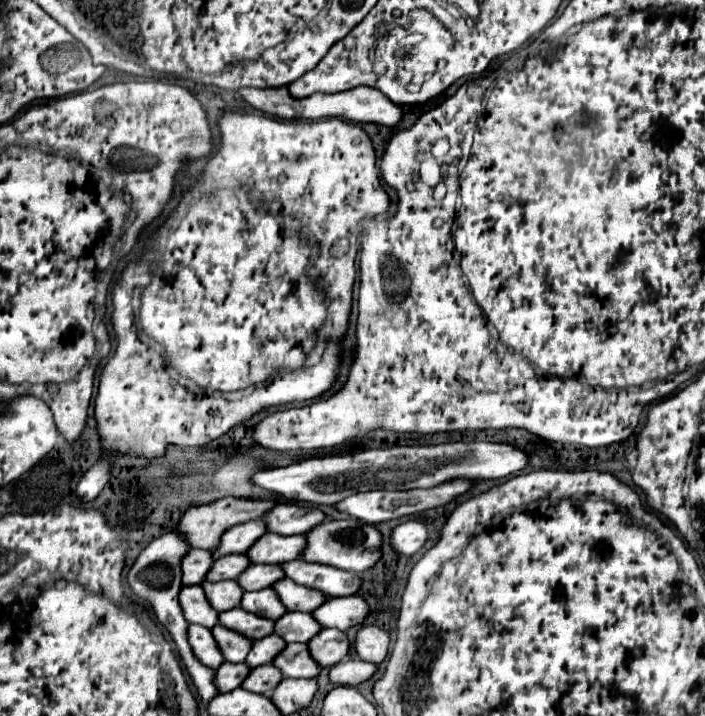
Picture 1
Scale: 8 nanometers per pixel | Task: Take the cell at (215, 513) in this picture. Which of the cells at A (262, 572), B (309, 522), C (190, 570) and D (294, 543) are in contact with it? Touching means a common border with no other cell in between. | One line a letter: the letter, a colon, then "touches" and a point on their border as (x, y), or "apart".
A: apart
B: touches (271, 509)
C: touches (203, 549)
D: apart

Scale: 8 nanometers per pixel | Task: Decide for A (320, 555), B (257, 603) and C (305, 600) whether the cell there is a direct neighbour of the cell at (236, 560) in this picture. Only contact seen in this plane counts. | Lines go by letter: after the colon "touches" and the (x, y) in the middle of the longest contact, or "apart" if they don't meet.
A: apart
B: apart
C: apart

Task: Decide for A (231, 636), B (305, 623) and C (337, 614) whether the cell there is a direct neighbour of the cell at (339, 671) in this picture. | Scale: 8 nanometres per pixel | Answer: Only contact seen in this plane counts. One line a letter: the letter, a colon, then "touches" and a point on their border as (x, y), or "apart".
A: apart
B: apart
C: apart

